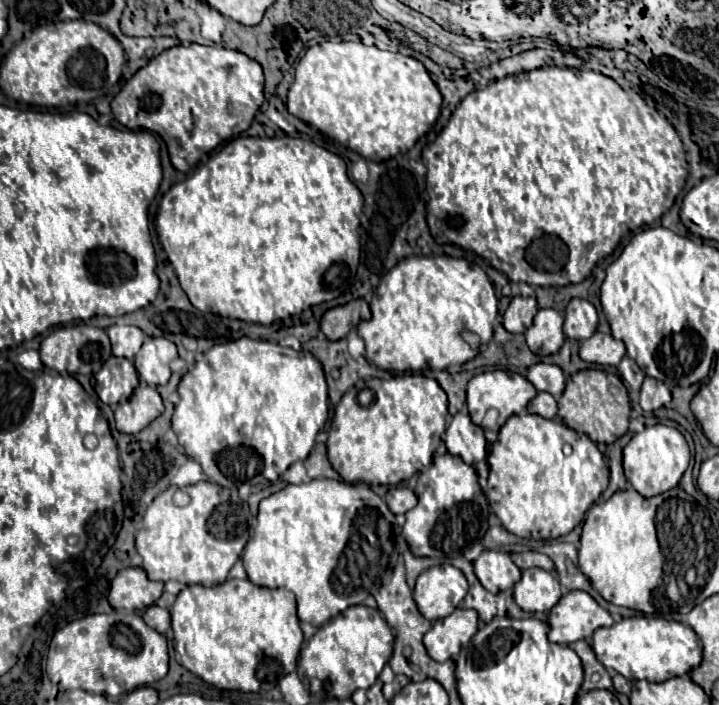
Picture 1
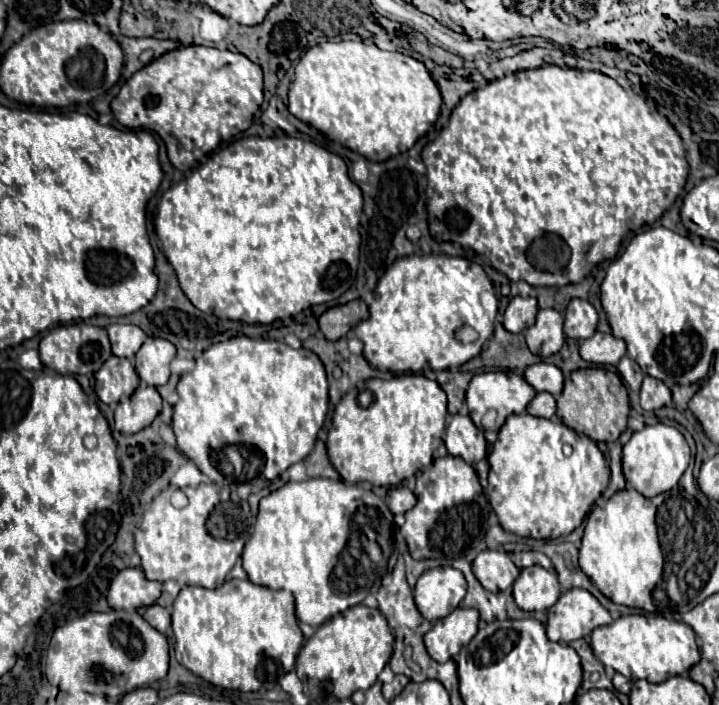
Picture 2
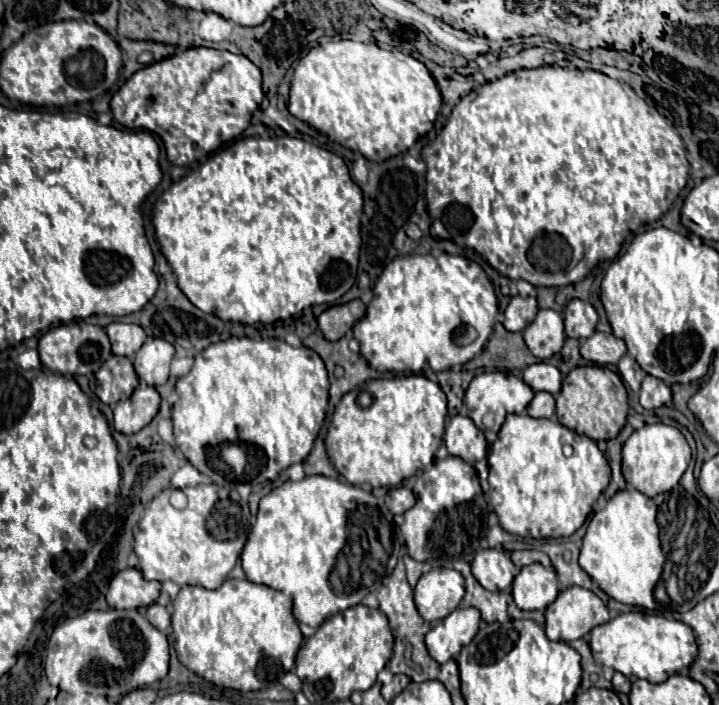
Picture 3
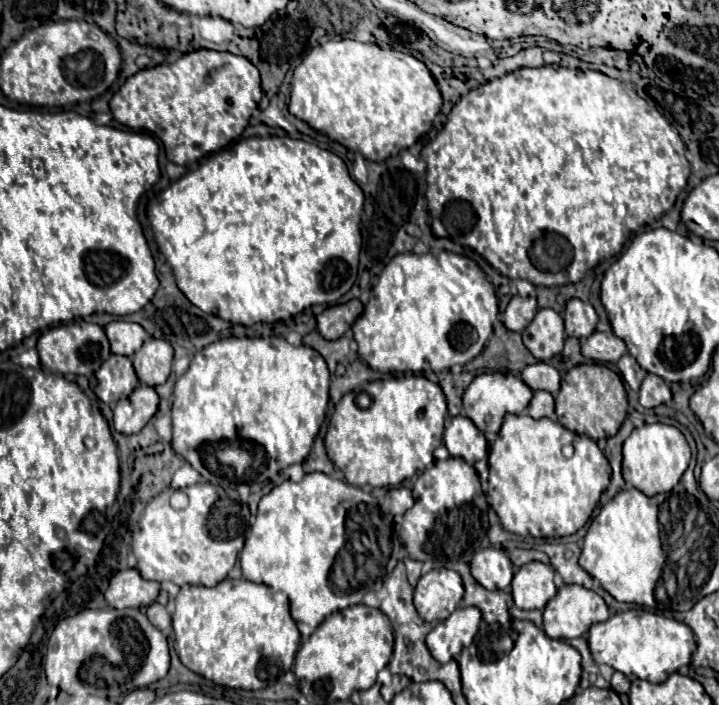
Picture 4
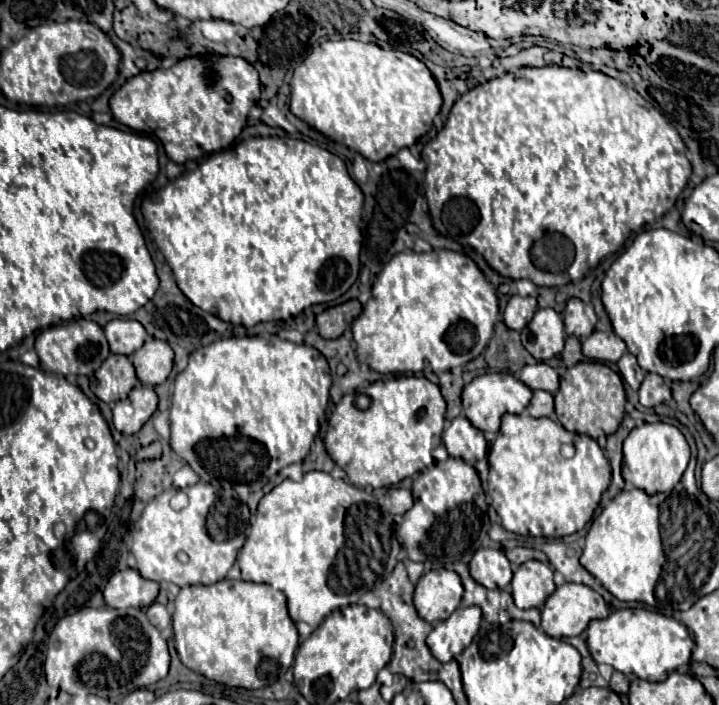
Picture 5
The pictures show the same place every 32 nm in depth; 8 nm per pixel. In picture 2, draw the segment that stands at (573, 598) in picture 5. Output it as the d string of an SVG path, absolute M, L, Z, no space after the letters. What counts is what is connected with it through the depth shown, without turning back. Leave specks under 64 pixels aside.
M570 588L560 594L560 600L548 608L546 634L552 642L572 642L590 636L598 626L610 624L608 610L588 590Z

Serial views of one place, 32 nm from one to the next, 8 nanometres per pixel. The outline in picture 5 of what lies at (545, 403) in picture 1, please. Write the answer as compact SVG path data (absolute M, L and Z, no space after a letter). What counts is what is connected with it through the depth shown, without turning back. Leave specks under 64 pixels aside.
M536 390L530 404L528 404L528 414L534 416L534 418L554 416L554 398L552 398L552 394L544 392L544 390Z

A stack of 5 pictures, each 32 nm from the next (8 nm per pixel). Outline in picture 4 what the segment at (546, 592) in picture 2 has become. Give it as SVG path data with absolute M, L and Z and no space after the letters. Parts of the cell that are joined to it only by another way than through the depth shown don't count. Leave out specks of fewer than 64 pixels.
M540 562L520 566L512 580L512 598L522 610L542 610L556 590L554 570Z

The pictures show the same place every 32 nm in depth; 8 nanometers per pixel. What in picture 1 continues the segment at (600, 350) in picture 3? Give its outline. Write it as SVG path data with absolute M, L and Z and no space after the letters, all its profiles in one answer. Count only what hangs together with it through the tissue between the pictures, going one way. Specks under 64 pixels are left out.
M596 332L592 338L580 344L580 358L590 364L618 366L624 354L626 354L624 344L612 338L610 334L602 334L602 332Z

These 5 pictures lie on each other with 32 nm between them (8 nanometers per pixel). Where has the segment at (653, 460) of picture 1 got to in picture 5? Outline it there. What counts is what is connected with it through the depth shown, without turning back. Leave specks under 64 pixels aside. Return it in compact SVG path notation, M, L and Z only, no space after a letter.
M664 422L636 426L624 440L624 458L622 458L622 478L636 488L646 490L648 494L672 492L672 488L682 478L690 460L690 448L684 434Z

